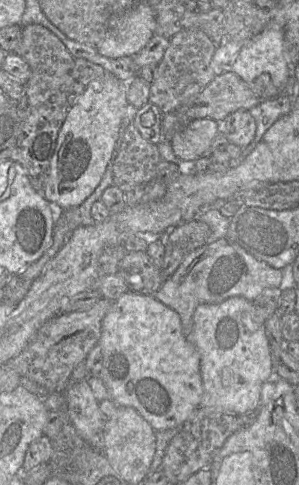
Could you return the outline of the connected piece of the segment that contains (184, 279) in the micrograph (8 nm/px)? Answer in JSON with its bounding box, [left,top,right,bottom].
[154,238,282,339]

